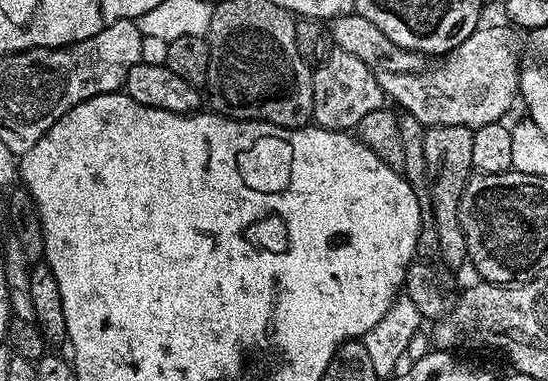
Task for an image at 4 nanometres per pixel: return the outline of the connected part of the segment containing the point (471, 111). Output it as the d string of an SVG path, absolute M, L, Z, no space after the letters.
M487 25L477 28L466 41L459 43L434 73L377 74L377 82L386 98L426 127L465 125L475 130L487 123L501 121L513 100L518 100L521 69L508 31L501 25Z

